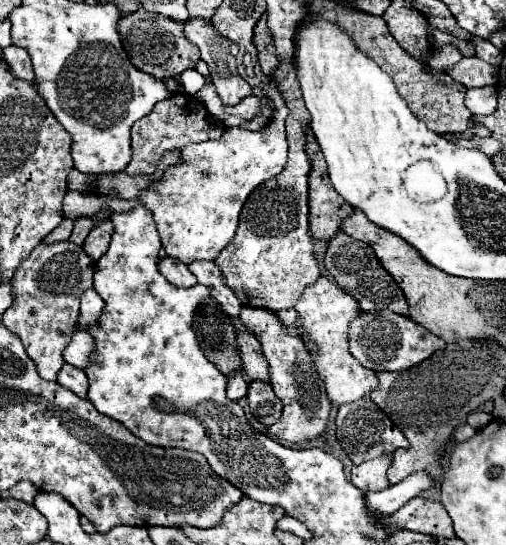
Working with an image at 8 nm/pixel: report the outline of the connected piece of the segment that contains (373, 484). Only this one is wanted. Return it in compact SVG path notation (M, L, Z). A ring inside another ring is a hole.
M393 453L379 455L373 461L365 461L361 465L353 465L351 483L361 491L383 491L389 487L387 469L391 467Z

